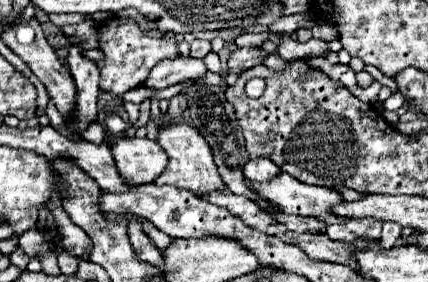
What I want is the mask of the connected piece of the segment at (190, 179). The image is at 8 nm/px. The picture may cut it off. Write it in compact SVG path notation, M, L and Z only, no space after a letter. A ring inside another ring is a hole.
M169 124L159 130L157 142L167 152L169 164L167 164L165 172L155 180L155 184L159 184L159 186L169 184L169 186L175 186L181 190L189 190L197 196L207 196L211 192L227 190L227 184L221 180L217 166L213 162L213 152L211 152L209 144L205 142L203 136L199 136L199 132L195 128L191 128L189 124L173 124L173 126Z

